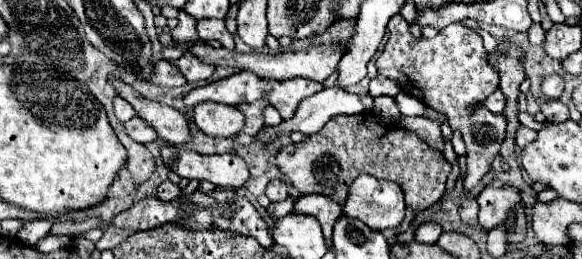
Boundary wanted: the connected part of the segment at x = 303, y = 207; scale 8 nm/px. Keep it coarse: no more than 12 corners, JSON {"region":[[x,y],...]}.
{"region":[[305,194],[295,212],[317,218],[325,240],[341,214],[327,196]]}

